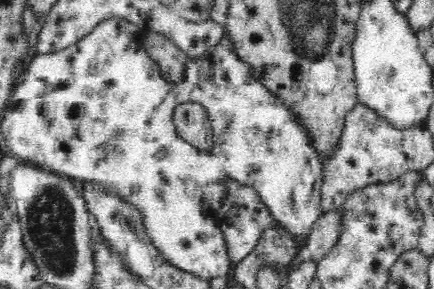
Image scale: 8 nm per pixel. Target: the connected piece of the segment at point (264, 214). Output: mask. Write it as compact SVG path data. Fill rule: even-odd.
M231 176L223 178L223 185L227 194L221 206L217 208L215 216L218 218L219 231L223 235L227 256L231 263L237 264L249 251L252 251L259 240L259 234L267 228L277 227L277 224L273 221L269 209L265 207L258 193L251 186L240 184Z

